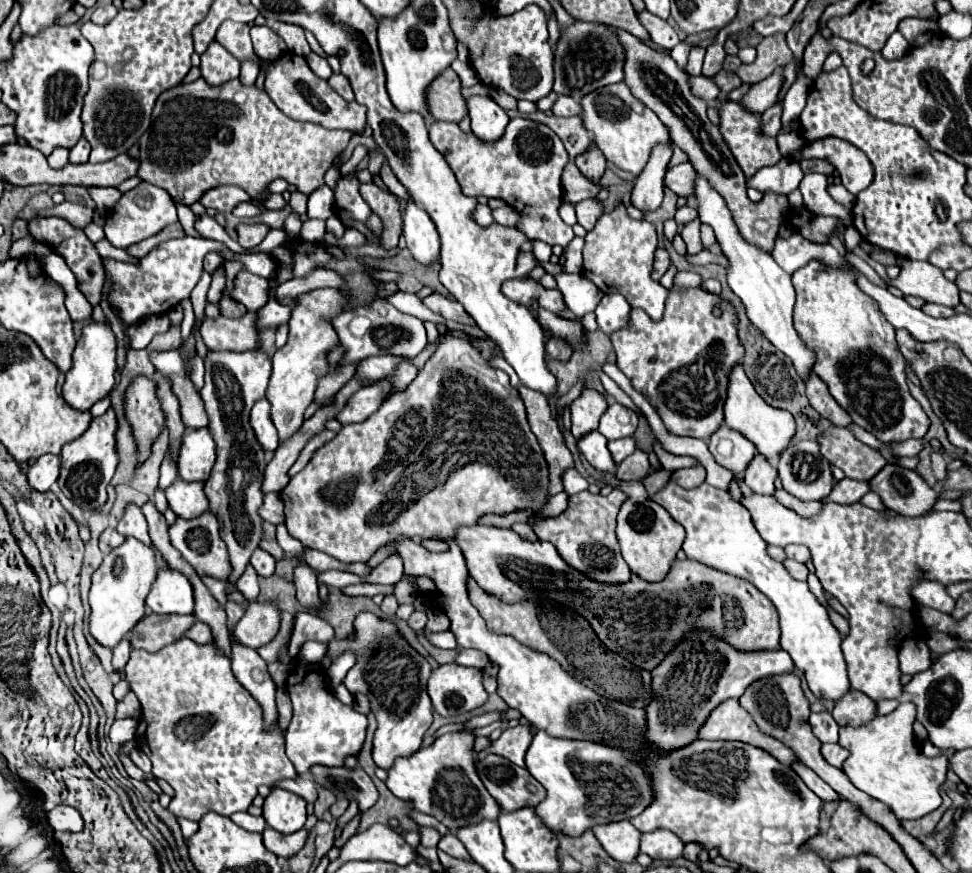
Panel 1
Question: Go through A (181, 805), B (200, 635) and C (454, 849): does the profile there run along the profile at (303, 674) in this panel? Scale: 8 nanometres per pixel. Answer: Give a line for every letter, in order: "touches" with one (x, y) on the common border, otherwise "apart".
A: touches (287, 756)
B: apart
C: apart

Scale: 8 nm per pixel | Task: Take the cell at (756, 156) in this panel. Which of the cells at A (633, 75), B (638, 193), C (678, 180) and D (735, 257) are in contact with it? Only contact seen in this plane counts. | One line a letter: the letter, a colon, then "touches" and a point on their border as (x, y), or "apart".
A: touches (731, 152)
B: apart
C: apart
D: apart

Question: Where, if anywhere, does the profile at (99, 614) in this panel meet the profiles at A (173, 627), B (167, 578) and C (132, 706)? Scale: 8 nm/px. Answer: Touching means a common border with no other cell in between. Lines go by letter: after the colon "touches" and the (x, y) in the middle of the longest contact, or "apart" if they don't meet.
A: touches (135, 625)
B: touches (151, 589)
C: apart

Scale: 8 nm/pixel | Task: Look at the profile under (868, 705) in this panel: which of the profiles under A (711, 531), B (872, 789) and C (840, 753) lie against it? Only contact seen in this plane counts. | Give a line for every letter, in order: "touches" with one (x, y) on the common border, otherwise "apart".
A: touches (843, 696)
B: touches (861, 725)
C: apart

